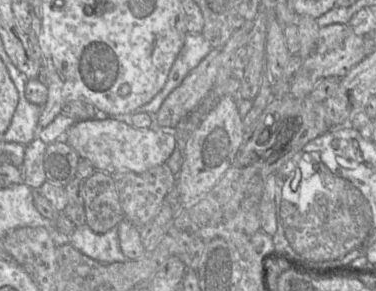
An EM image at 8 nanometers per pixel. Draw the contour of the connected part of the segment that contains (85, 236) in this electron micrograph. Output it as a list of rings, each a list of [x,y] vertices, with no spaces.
[[[84,224],[76,227],[69,237],[70,244],[74,248],[100,263],[128,260],[120,248],[117,227],[113,227],[104,234],[97,234]]]

